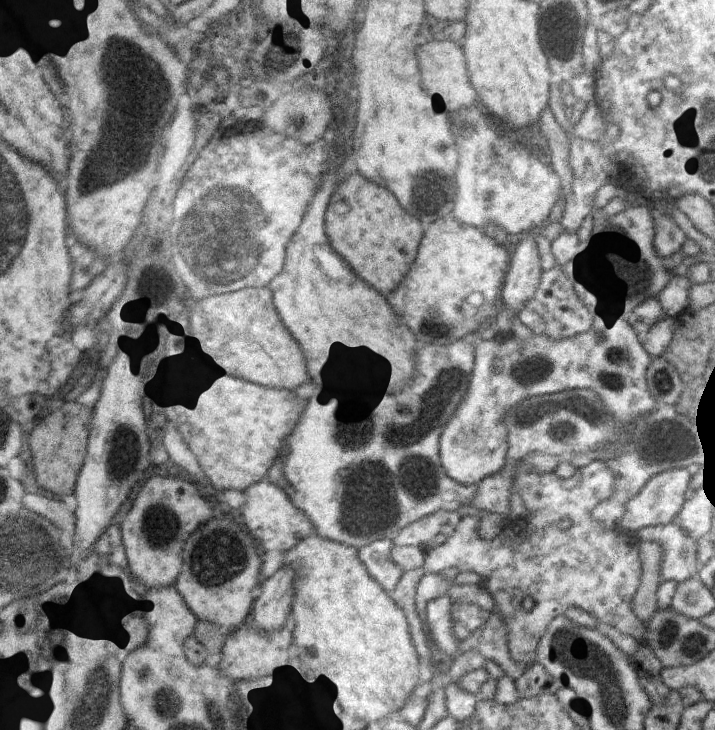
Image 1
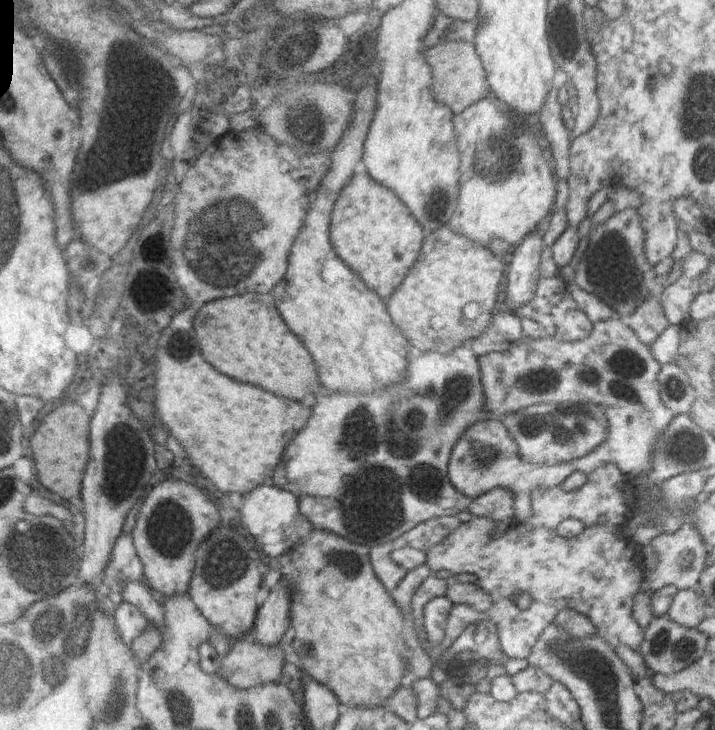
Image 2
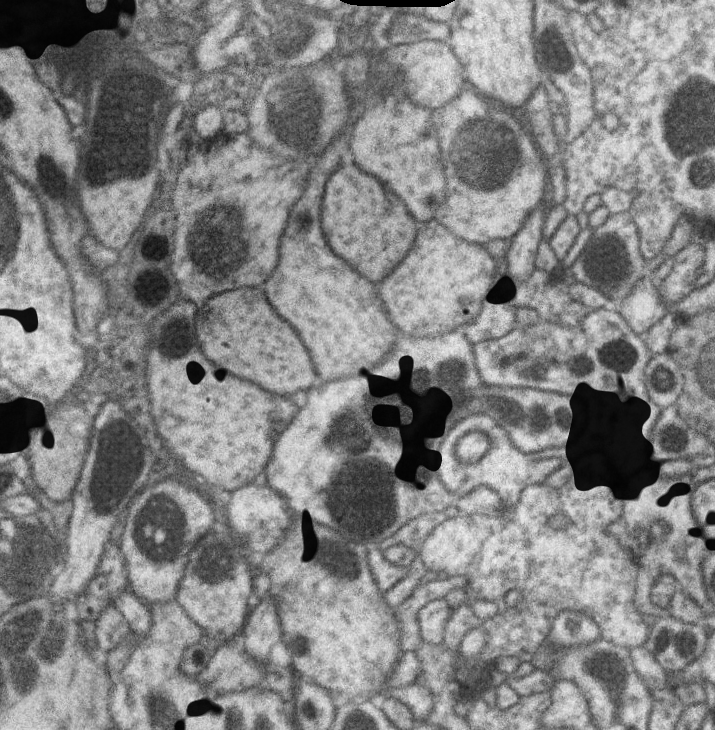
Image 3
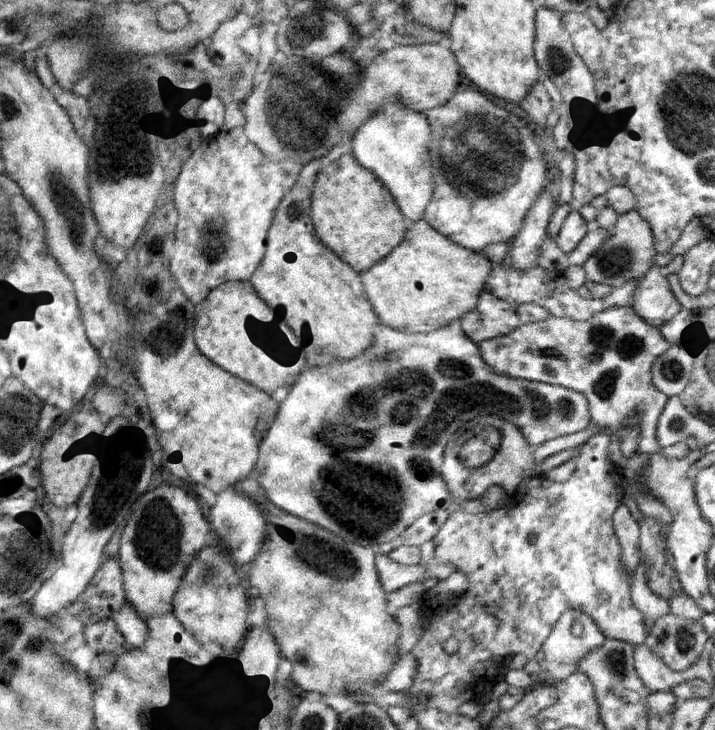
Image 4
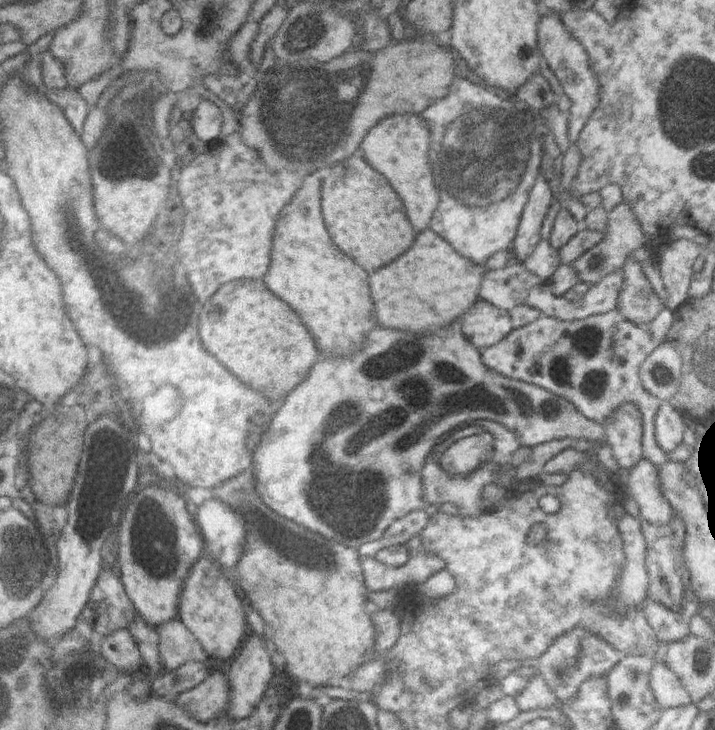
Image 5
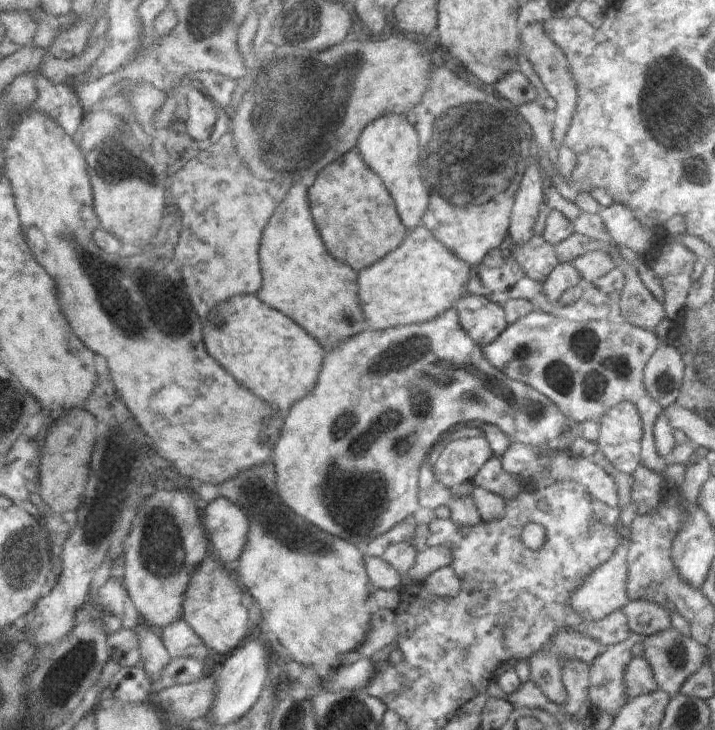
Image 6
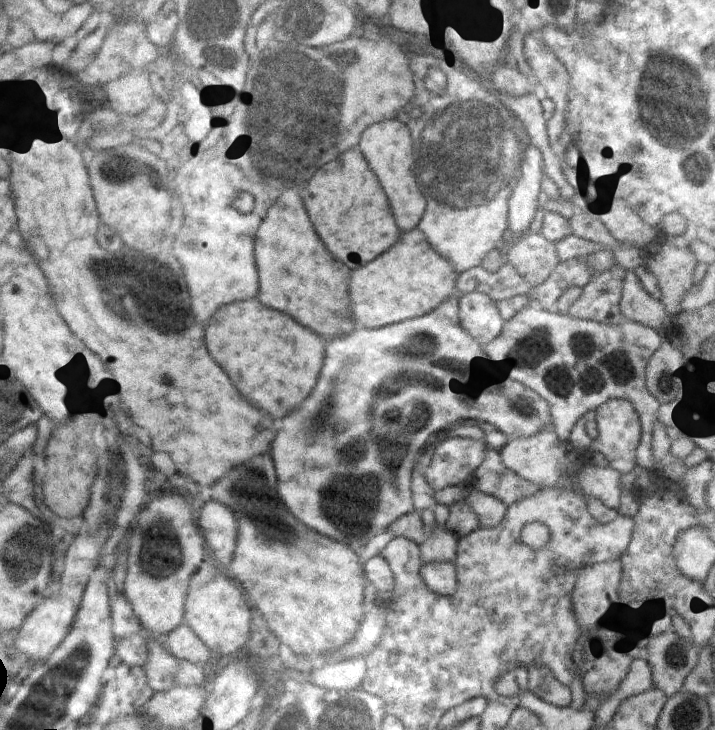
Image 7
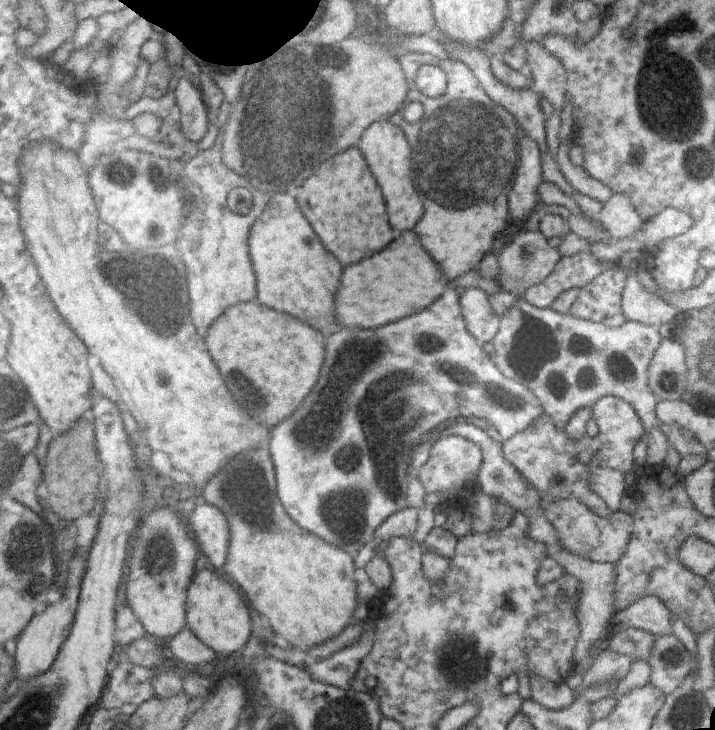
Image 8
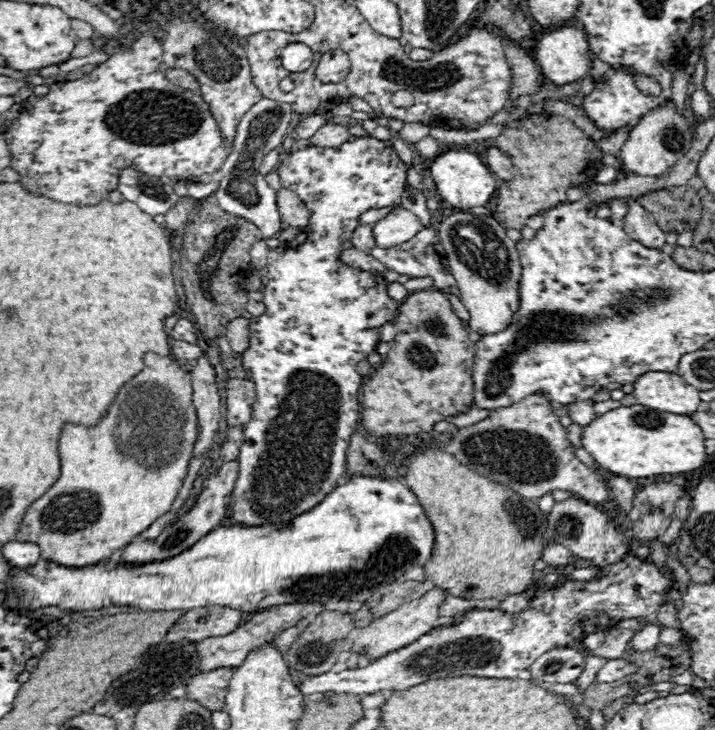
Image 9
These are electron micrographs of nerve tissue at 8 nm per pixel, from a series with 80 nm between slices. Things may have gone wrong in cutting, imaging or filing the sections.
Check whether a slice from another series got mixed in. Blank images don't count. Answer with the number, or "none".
9

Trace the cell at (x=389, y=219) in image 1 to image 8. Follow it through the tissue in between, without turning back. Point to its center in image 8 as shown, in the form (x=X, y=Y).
(x=343, y=201)

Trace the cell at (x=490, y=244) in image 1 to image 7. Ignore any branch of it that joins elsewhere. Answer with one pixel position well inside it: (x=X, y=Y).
(x=412, y=279)

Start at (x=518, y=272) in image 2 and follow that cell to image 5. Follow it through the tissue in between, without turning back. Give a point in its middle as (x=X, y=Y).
(x=539, y=201)

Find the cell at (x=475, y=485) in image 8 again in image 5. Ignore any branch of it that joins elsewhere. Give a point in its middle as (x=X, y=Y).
(x=471, y=453)

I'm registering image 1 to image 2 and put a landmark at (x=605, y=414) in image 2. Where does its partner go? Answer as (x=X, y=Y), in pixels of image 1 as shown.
(x=592, y=406)

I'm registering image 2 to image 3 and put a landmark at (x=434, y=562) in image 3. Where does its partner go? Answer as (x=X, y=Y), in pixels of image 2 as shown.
(x=438, y=562)

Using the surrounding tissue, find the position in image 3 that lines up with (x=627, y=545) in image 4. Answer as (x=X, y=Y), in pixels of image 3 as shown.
(x=625, y=554)

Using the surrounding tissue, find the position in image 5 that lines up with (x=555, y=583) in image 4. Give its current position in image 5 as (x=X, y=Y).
(x=557, y=592)

